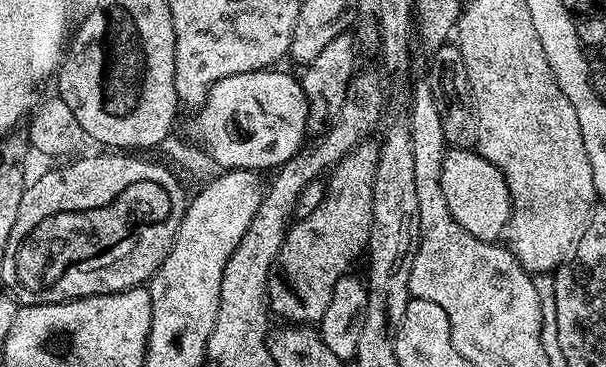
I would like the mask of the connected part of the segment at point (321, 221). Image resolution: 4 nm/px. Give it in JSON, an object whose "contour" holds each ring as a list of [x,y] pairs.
{"contour":[[[374,142],[356,145],[340,163],[334,165],[320,206],[312,210],[312,214],[291,223],[278,251],[277,275],[270,281],[270,310],[275,317],[283,316],[286,319],[283,321],[294,326],[317,325],[324,318],[324,310],[328,310],[328,302],[332,302],[336,282],[353,269],[350,267],[357,262],[358,255],[361,257],[367,251],[373,220],[373,179],[376,178],[378,150],[379,145]]]}

